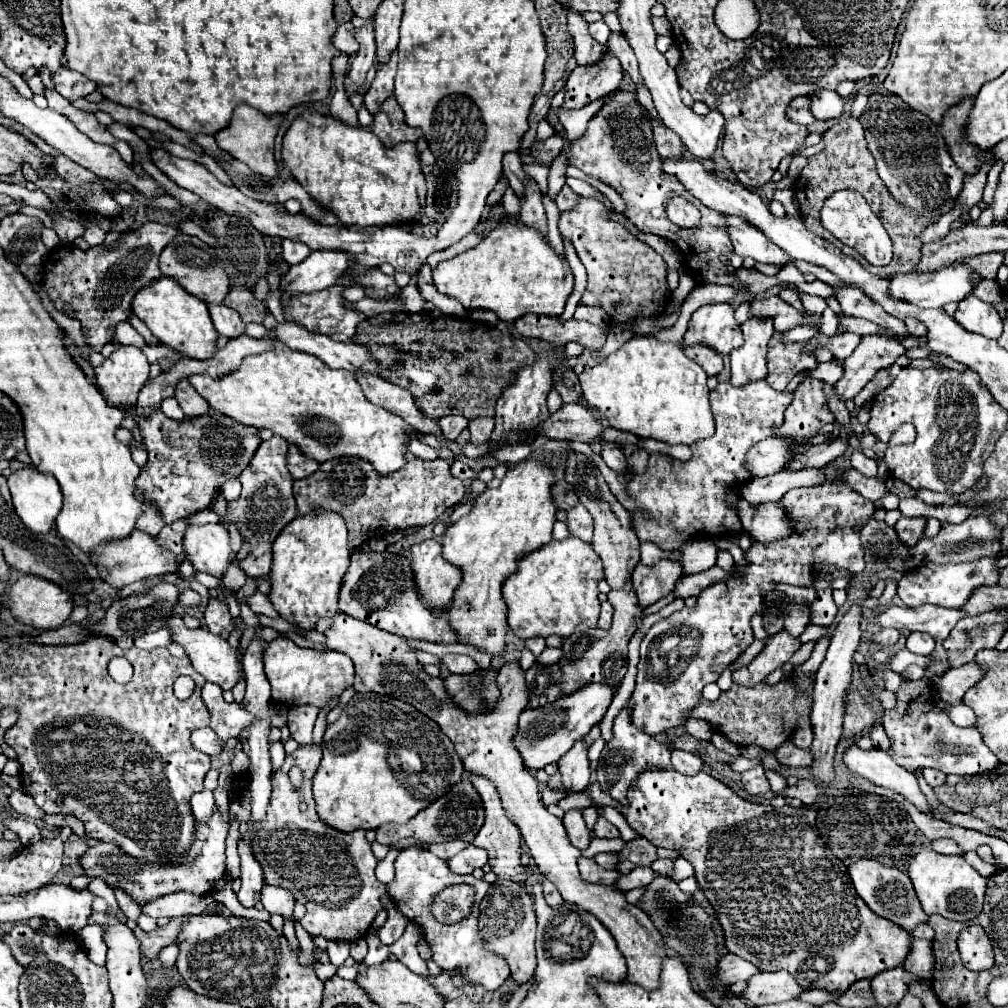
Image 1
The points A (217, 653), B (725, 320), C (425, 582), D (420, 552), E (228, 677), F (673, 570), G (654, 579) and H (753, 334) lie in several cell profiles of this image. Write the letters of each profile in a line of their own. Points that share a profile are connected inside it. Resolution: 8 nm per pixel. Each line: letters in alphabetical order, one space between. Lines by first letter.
A E
B
C D
F G
H

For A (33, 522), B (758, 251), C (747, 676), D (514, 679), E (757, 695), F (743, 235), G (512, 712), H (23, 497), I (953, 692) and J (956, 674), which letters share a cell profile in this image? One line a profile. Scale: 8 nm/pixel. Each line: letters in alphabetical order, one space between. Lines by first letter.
A H
B F
C
D G
E
I J

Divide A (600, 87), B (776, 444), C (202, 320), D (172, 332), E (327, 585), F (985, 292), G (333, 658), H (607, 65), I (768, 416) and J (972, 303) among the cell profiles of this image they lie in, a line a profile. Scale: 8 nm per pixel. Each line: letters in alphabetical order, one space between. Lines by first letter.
A H
B
C D
E
F
G
I
J

